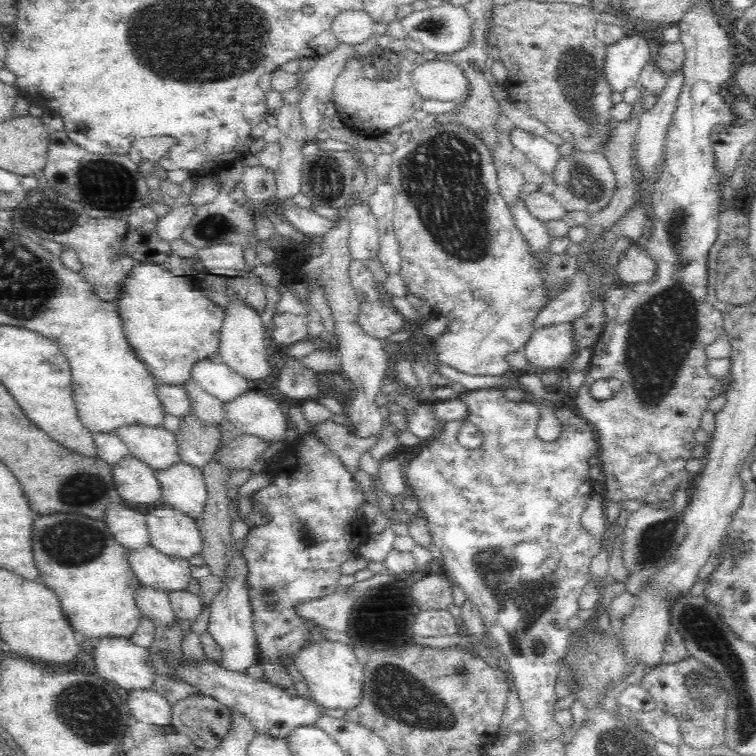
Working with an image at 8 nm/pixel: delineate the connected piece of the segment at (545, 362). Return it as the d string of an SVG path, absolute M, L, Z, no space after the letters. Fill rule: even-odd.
M565 319L562 322L545 323L537 327L533 333L531 342L528 342L528 345L525 347L528 360L532 364L537 364L537 368L545 370L553 368L561 372L561 367L567 362L567 358L570 358L574 351L574 320Z

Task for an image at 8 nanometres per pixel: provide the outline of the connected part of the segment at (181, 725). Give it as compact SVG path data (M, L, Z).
M190 696L172 706L174 732L188 737L203 754L212 754L231 733L236 715L212 697Z

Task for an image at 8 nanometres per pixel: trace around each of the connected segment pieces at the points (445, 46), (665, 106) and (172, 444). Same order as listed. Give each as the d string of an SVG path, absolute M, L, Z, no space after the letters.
M444 1L440 6L424 10L413 10L408 16L401 18L403 32L406 40L422 42L425 50L437 54L452 56L454 52L462 52L473 41L473 28L475 20L469 15L467 5L456 6L450 1Z
M668 73L666 90L662 92L660 100L657 100L656 104L652 106L652 109L649 111L643 111L640 116L638 116L639 128L637 129L636 135L639 144L636 146L636 157L644 174L644 190L647 186L652 186L652 182L648 181L648 177L655 172L656 163L661 156L662 150L664 150L665 138L674 111L676 111L677 108L677 101L681 92L682 84L682 73Z
M127 426L116 434L134 457L155 472L163 472L182 462L175 433L164 427Z

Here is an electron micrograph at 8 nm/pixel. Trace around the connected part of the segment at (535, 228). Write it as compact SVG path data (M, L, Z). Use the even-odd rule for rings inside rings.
M521 190L519 196L509 205L515 225L524 235L528 242L539 250L544 250L550 244L550 237L547 234L546 224L534 218L532 213L528 211L528 203L526 203L527 195Z

